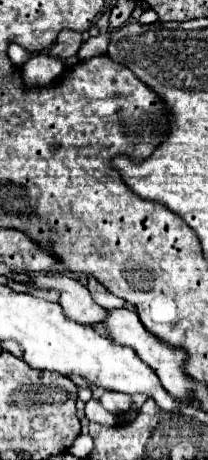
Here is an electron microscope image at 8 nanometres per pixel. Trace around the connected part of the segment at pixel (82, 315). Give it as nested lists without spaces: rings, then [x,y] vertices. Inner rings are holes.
[[[34,274],[30,276],[32,288],[46,288],[46,290],[58,290],[62,306],[62,312],[66,318],[78,322],[78,324],[94,324],[102,322],[106,318],[106,310],[98,306],[88,288],[82,286],[78,280],[68,276],[54,276],[54,274]]]

